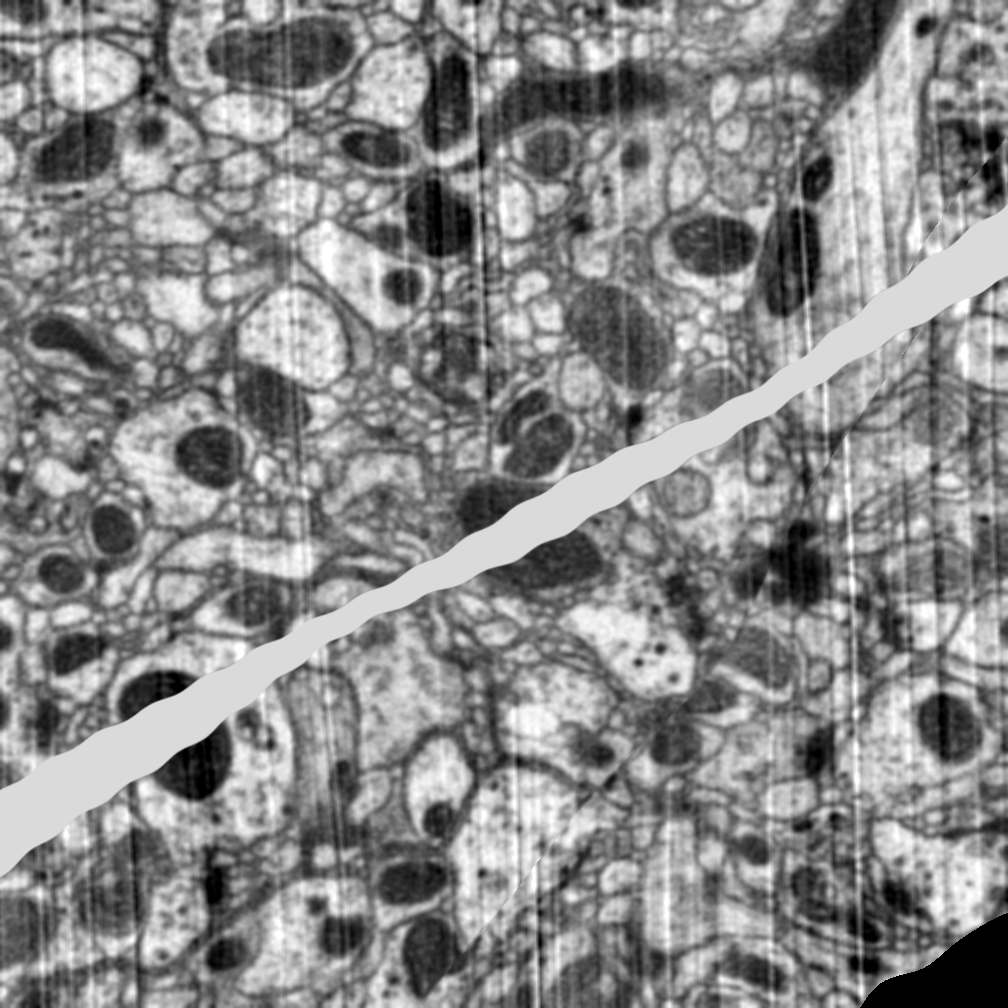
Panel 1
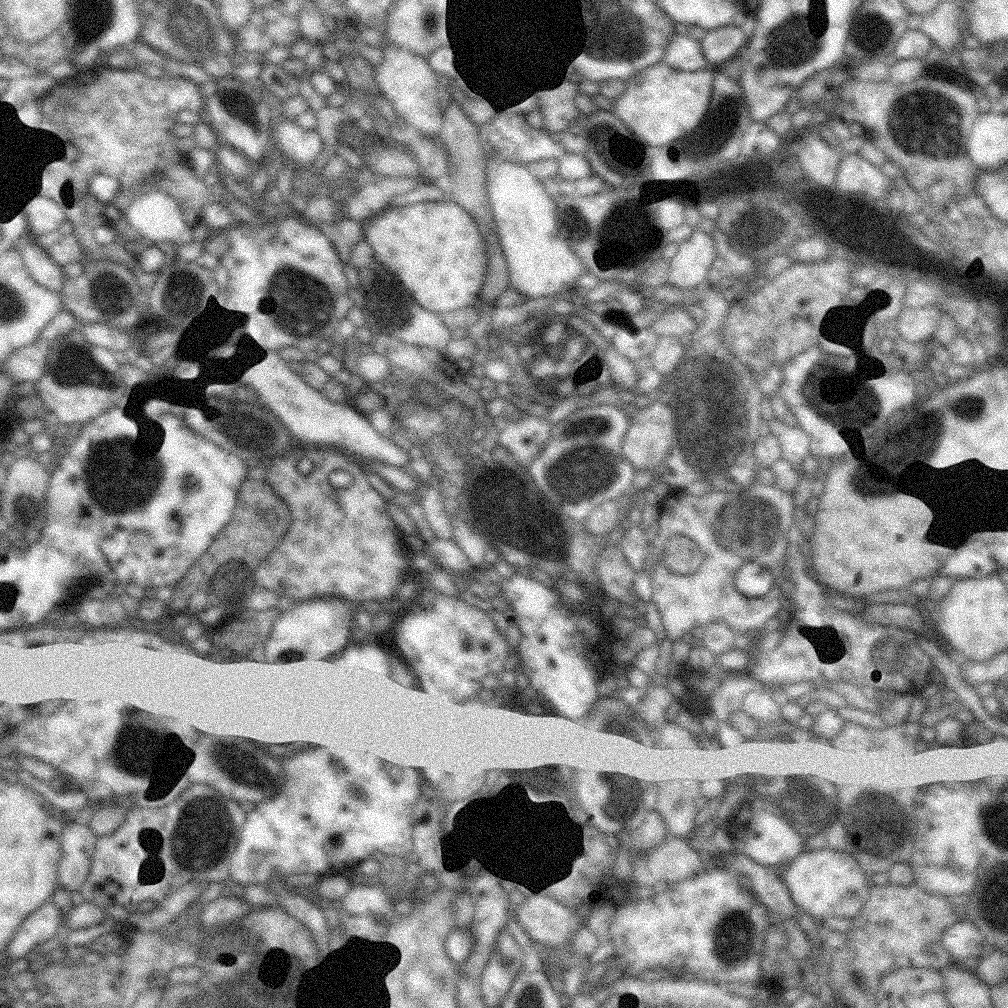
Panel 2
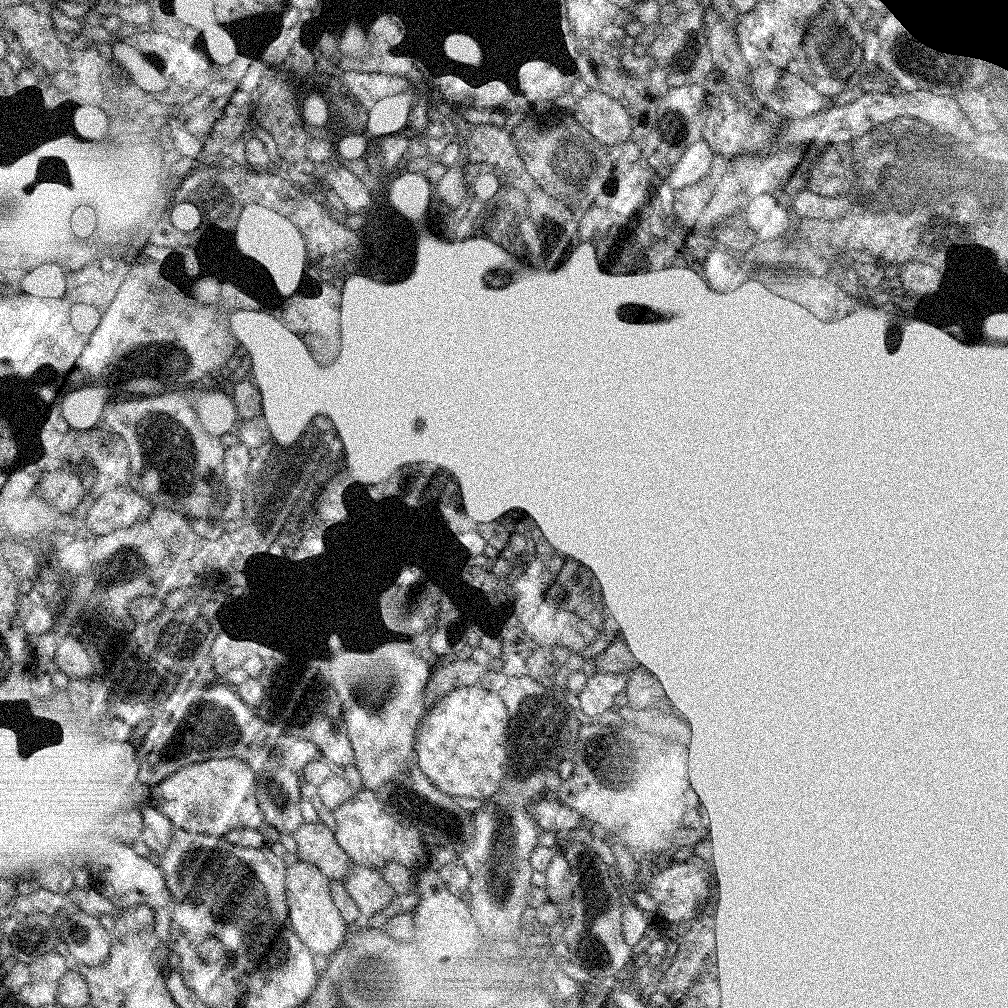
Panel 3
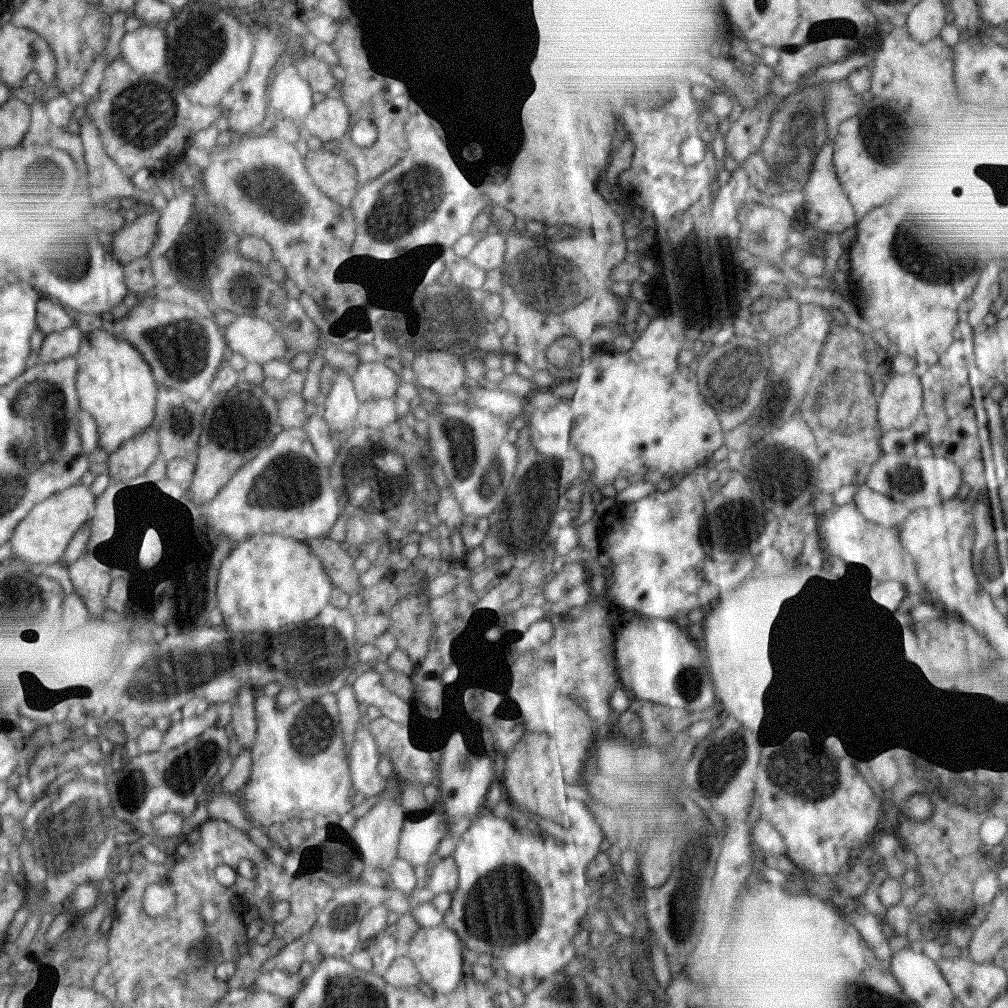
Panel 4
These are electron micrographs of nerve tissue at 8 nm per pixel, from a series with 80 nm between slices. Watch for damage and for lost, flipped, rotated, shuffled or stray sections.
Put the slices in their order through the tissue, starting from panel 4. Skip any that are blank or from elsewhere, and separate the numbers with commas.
4, 3, 1, 2

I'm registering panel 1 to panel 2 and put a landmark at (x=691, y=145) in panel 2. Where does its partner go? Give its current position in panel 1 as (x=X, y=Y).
(x=443, y=105)

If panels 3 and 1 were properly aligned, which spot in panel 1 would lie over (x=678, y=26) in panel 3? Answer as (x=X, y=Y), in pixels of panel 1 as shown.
(x=833, y=906)

